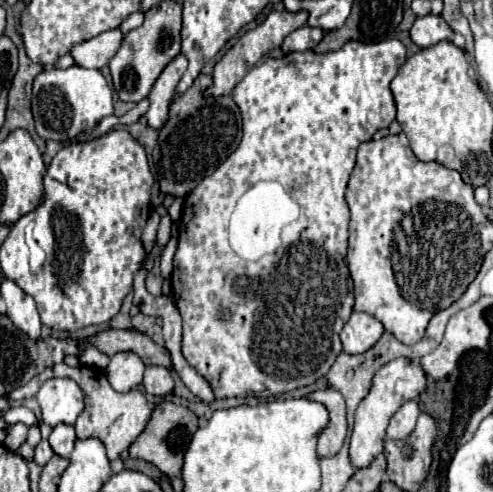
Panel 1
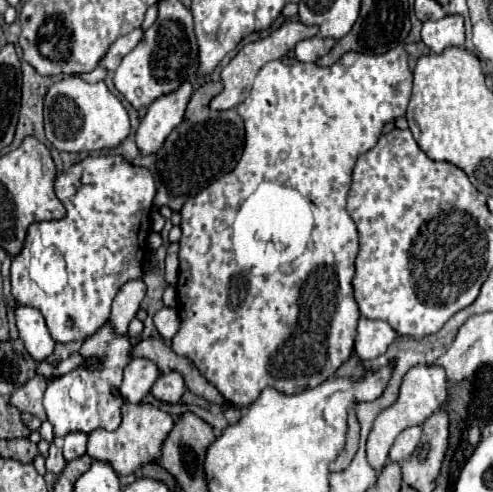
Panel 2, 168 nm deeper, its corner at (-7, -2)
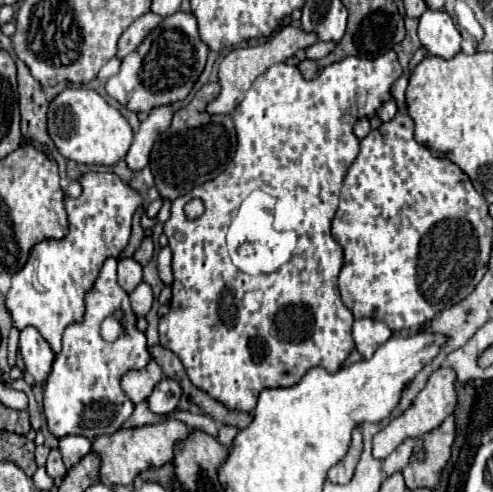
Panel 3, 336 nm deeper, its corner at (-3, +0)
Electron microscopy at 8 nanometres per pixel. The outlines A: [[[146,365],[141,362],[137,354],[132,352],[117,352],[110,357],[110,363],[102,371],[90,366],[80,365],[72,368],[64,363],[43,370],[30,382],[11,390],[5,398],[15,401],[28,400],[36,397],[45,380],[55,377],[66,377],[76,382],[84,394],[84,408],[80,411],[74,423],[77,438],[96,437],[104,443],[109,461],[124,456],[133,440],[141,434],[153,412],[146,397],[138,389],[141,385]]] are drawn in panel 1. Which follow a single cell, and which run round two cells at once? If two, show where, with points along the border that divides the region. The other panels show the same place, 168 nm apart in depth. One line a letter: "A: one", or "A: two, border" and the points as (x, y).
A: two, border (104, 371), (107, 381), (117, 391), (125, 392), (137, 388)

